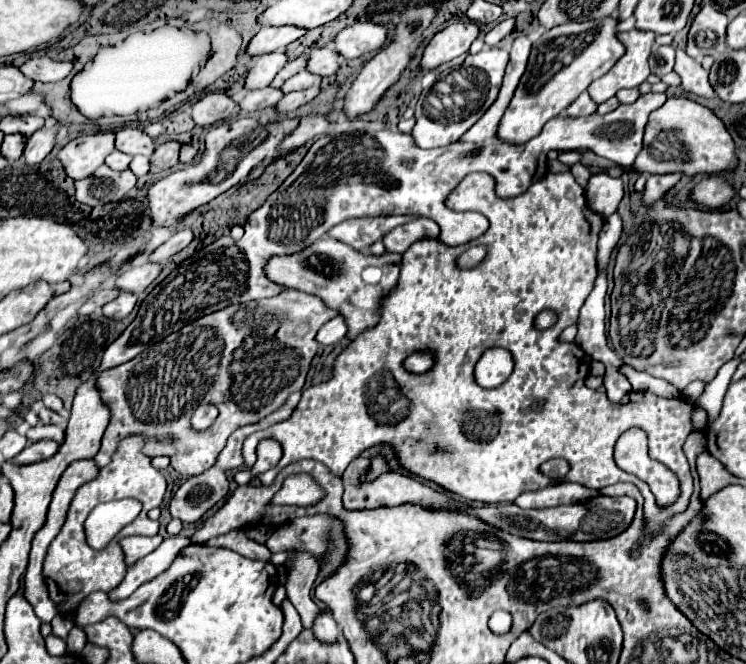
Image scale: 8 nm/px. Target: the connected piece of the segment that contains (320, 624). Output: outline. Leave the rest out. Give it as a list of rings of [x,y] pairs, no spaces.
[[[319,613],[317,621],[313,621],[313,633],[319,641],[323,643],[335,643],[339,639],[339,631],[337,631],[337,623],[331,615],[327,613]]]

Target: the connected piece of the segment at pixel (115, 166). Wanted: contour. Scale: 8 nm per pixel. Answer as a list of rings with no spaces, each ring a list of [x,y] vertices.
[[[113,151],[111,155],[107,155],[105,165],[109,165],[113,171],[125,171],[129,161],[131,161],[131,155],[125,155],[121,151]]]

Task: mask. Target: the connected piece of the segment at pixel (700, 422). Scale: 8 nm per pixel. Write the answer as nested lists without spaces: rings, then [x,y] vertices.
[[[695,405],[693,407],[693,411],[691,411],[691,425],[693,425],[693,431],[697,431],[697,429],[705,429],[705,425],[707,425],[707,411],[703,409],[703,407],[699,407],[699,405]]]

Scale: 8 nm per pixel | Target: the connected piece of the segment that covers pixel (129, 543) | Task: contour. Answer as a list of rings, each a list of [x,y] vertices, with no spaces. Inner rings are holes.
[[[123,537],[119,541],[119,545],[125,553],[125,563],[127,565],[133,565],[141,557],[145,557],[147,551],[153,551],[153,547],[155,547],[153,537]]]

